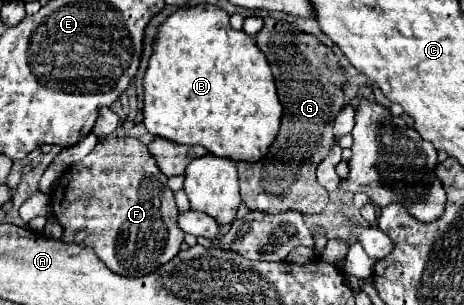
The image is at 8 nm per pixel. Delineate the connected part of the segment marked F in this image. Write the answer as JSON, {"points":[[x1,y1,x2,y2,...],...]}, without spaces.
{"points":[[105,137,95,149,71,165,57,181,51,193,51,209,63,227,63,241,91,247,97,257,115,273,123,277,143,277,159,265,171,261,179,253,185,233,177,227,177,207,173,191,167,187,167,177,157,167,157,161,135,137]]}

